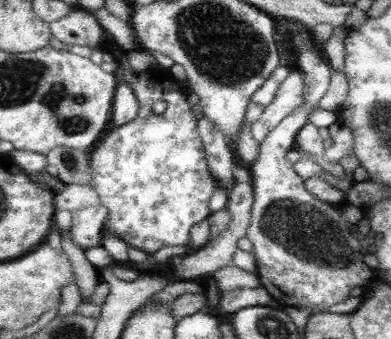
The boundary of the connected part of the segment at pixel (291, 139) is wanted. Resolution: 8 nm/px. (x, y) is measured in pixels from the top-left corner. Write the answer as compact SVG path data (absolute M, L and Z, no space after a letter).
M298 21L292 39L293 45L298 49L299 58L297 67L305 73L306 95L305 105L299 107L292 115L289 115L274 131L266 137L264 143L259 143L258 156L256 162L251 166L254 177L254 189L256 201L252 209L252 223L248 227L247 237L253 242L254 255L256 256L259 276L262 285L276 293L276 300L283 306L309 307L322 311L332 305L344 303L350 299L350 293L354 287L368 287L372 280L375 280L375 273L372 267L366 265L364 255L367 250L362 248L360 241L352 235L355 226L350 229L347 219L341 211L334 209L332 204L328 204L306 189L304 178L295 170L295 164L288 162L286 155L288 151L297 149L297 135L299 131L308 123L308 111L319 105L319 101L331 86L332 67L323 51L316 49L312 42L312 36L307 24Z

